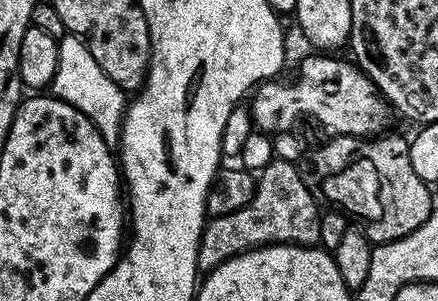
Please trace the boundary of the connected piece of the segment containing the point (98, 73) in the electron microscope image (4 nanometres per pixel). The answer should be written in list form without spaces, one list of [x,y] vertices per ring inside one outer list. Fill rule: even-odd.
[[[66,34],[58,43],[60,45],[58,70],[50,85],[51,95],[74,106],[74,110],[86,114],[86,118],[90,118],[90,122],[94,122],[94,126],[102,134],[104,141],[109,146],[115,145],[120,138],[120,126],[124,123],[125,91],[106,76],[105,70],[98,66],[80,37]]]

